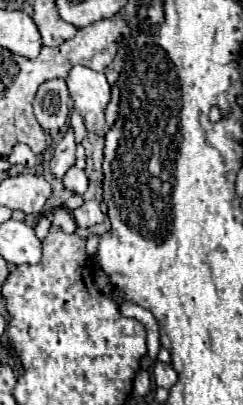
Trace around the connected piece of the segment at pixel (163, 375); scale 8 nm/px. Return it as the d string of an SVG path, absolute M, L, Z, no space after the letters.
M156 361L154 363L154 381L156 381L158 387L170 389L178 381L178 373L172 369L172 365L162 363L162 361Z

